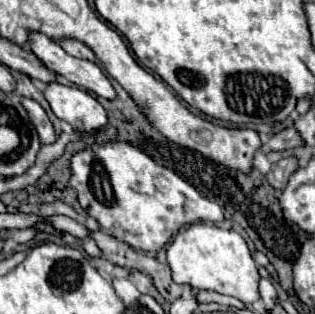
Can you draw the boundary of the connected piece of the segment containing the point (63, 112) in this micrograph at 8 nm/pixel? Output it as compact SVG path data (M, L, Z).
M52 81L48 83L44 95L56 117L68 121L74 131L94 133L108 123L104 107L88 91L76 85L62 85Z

